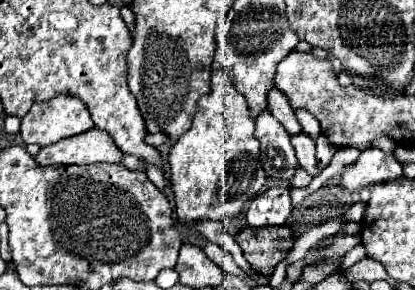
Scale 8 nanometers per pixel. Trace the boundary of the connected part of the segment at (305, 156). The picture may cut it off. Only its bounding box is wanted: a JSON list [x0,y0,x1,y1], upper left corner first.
[291,134,319,176]

